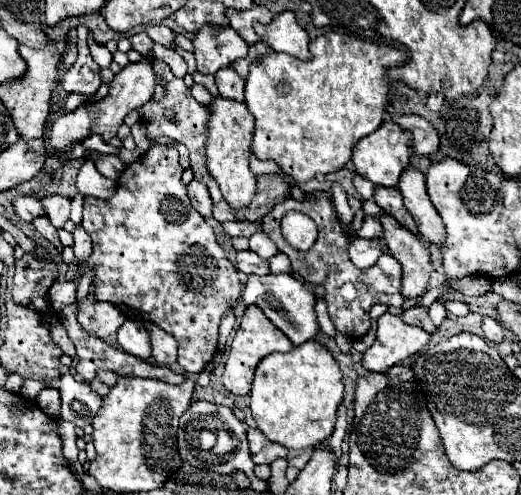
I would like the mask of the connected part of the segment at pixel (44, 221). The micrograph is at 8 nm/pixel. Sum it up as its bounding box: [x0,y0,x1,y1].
[32,216,62,252]

